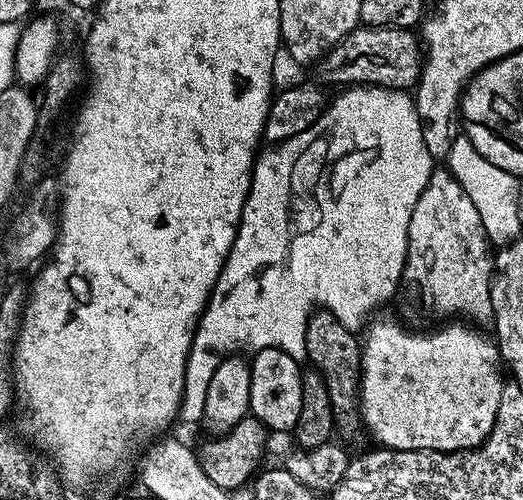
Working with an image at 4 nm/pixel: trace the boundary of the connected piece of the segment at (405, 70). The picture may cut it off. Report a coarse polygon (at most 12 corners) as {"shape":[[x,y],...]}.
{"shape":[[409,28],[353,29],[314,65],[318,83],[414,89]]}

